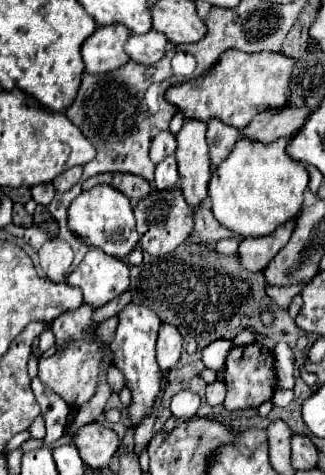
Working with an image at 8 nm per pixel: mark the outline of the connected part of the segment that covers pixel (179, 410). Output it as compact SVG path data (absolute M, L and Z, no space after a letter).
M181 390L171 398L171 414L177 420L189 420L199 408L199 396L191 390Z

